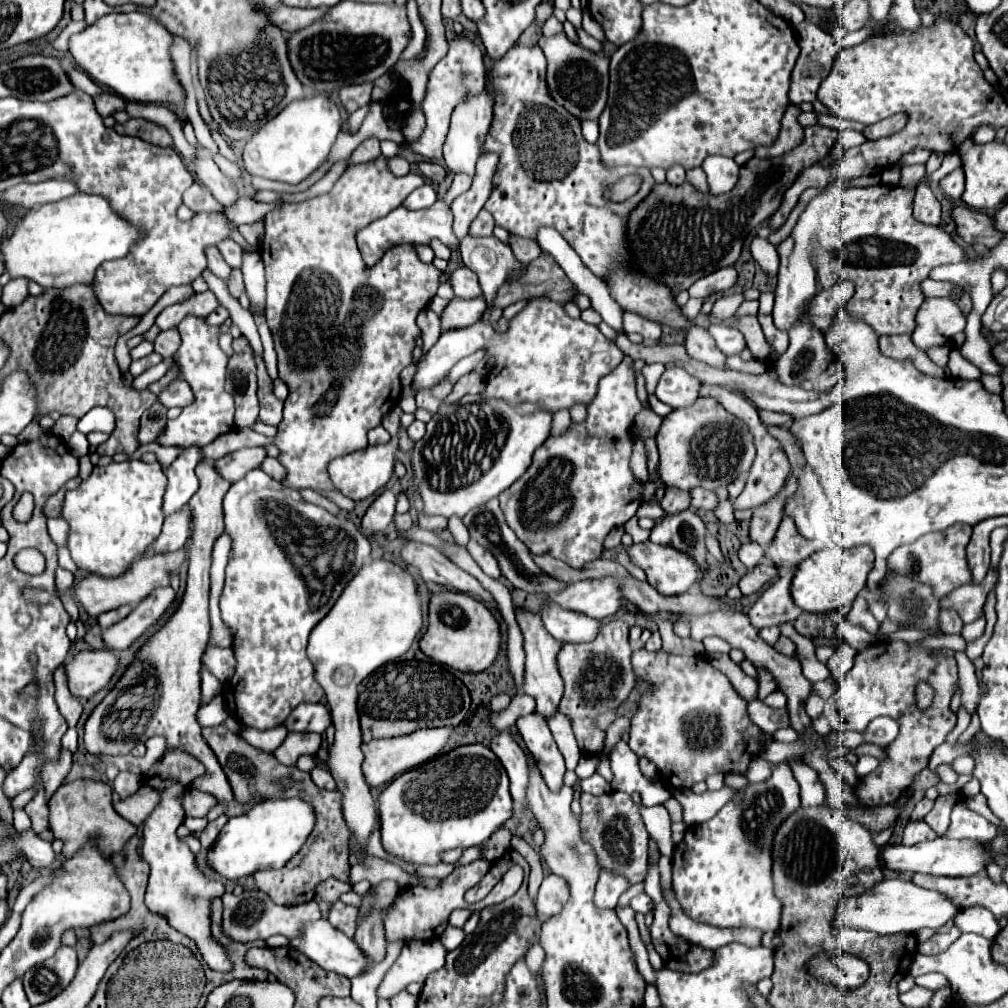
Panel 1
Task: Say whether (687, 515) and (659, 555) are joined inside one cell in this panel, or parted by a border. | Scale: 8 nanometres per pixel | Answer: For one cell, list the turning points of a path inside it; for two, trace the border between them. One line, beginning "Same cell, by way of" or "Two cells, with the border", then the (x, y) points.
Two cells, with the border (648, 539), (653, 544), (672, 546), (675, 550), (688, 554), (689, 558), (698, 564), (698, 573), (700, 573), (701, 580)

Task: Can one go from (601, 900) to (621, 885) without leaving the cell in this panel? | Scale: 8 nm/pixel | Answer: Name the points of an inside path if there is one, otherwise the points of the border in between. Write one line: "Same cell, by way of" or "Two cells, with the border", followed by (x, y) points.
Same cell, by way of (608, 899)

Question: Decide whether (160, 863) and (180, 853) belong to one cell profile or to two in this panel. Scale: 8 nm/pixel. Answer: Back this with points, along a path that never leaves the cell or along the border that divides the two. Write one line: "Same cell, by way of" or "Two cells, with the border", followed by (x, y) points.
Same cell, by way of (170, 862)

